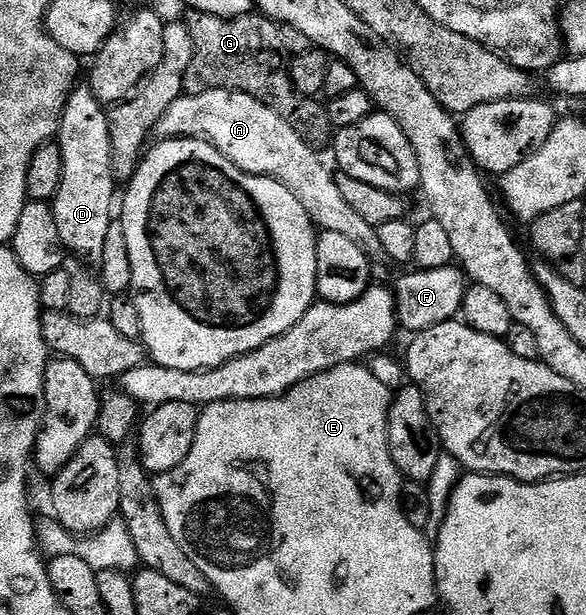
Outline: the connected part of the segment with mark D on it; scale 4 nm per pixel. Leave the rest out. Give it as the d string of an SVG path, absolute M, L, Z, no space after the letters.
M75 86L66 102L56 142L64 157L64 177L52 206L62 246L78 255L105 256L110 239L110 218L116 215L116 184L112 173L110 116L89 86Z

